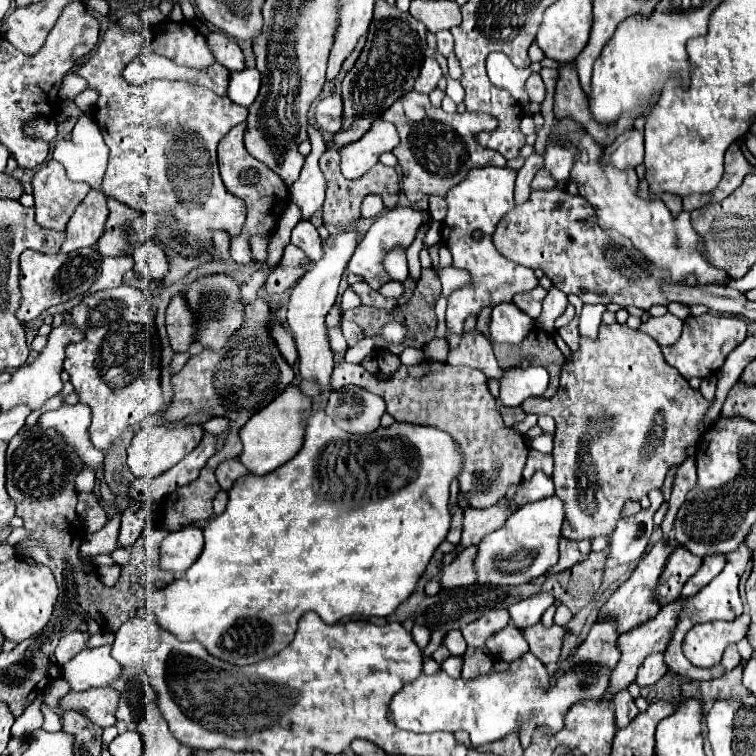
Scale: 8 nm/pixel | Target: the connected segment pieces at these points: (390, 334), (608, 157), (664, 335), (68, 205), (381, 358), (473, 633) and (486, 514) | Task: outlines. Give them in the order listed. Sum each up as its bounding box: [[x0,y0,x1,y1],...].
[[379,321,407,343],[601,129,643,169],[641,313,683,345],[31,159,91,231],[377,352,401,375],[461,609,509,647],[457,499,521,551]]

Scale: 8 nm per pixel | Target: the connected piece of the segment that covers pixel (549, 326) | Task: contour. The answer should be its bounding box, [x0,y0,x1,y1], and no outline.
[535,287,567,333]

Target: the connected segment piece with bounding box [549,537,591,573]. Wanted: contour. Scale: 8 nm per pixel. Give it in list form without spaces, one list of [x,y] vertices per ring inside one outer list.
[[[561,537],[559,539],[559,561],[549,569],[549,573],[559,573],[563,569],[569,569],[577,561],[583,561],[591,553],[591,541],[571,541]]]

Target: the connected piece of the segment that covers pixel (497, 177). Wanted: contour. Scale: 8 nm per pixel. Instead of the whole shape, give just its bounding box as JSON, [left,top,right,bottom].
[443,167,537,335]

